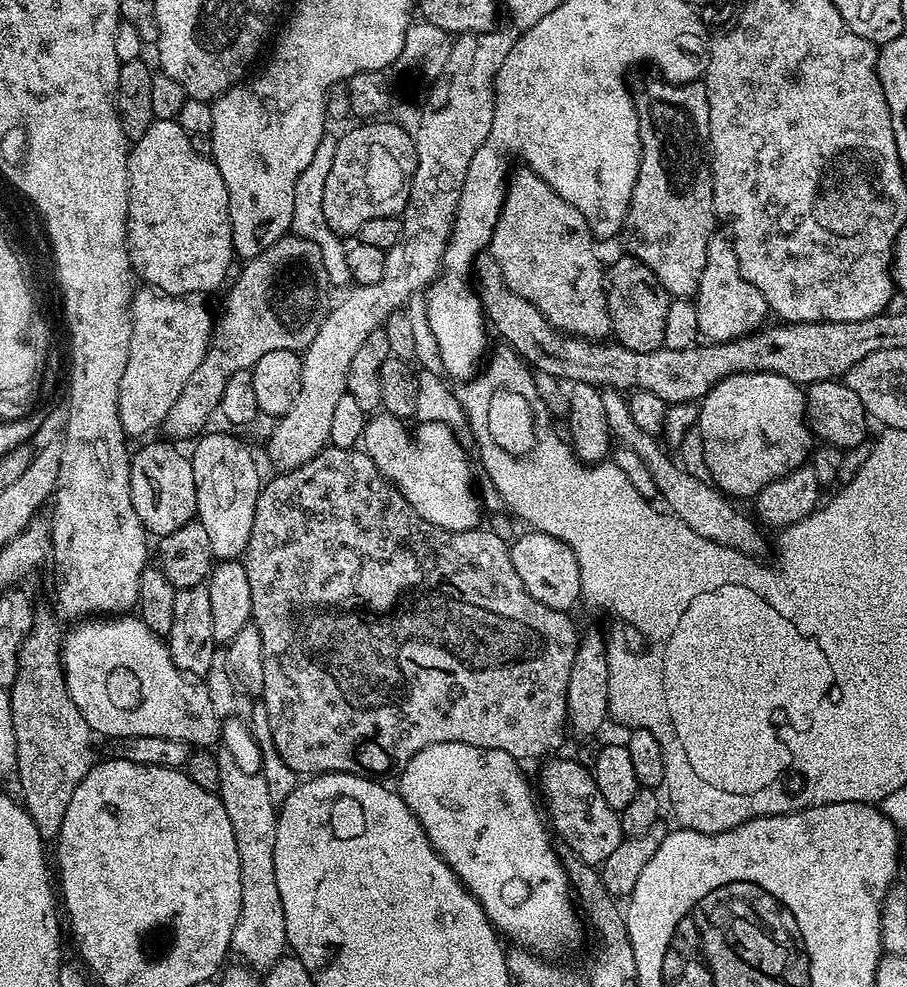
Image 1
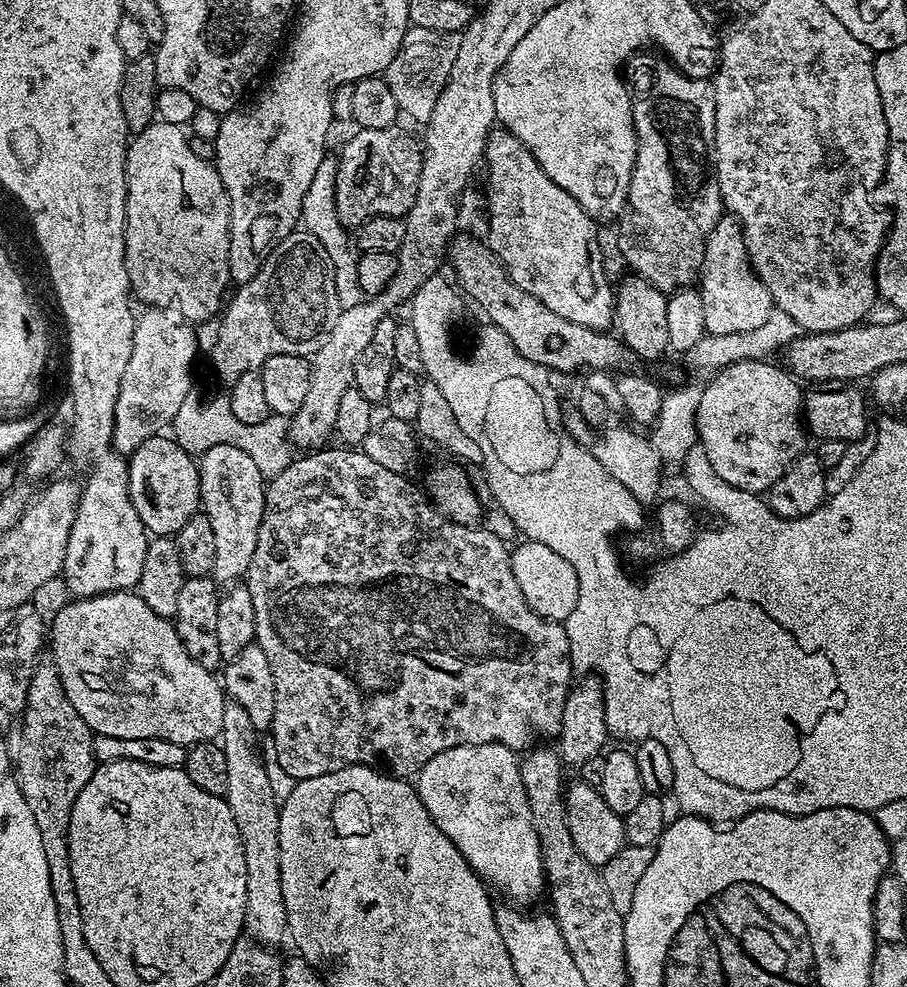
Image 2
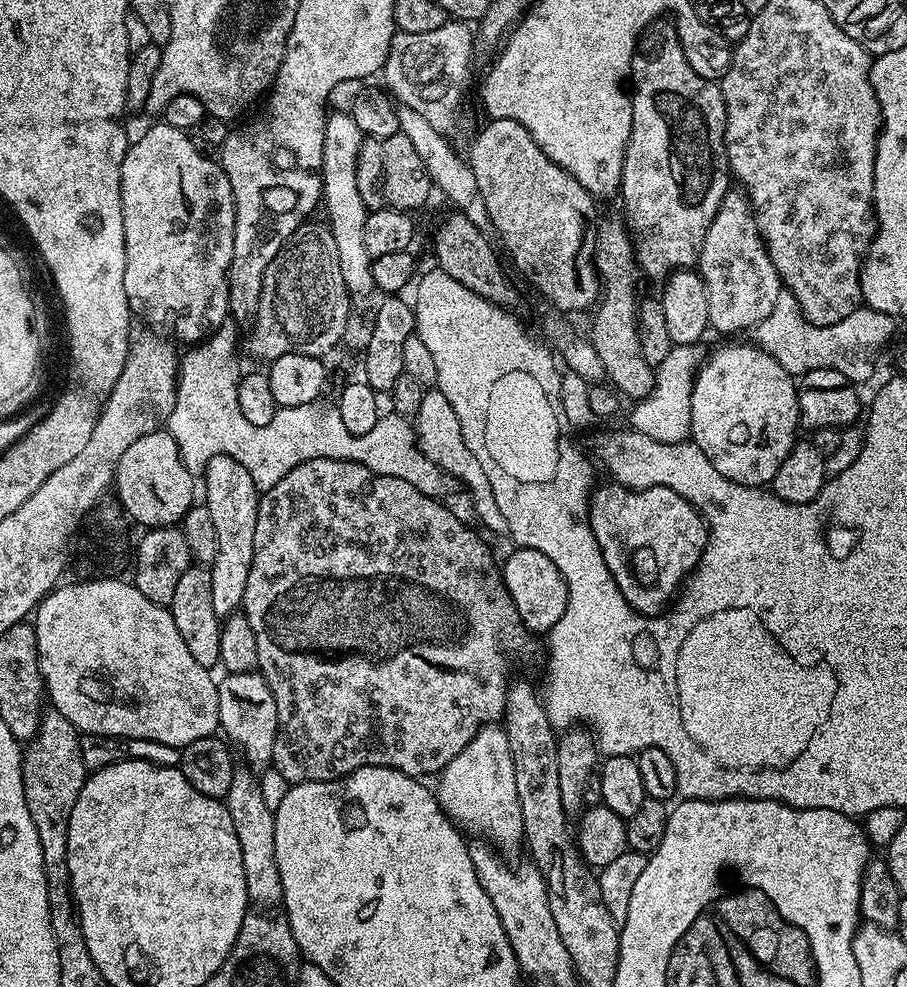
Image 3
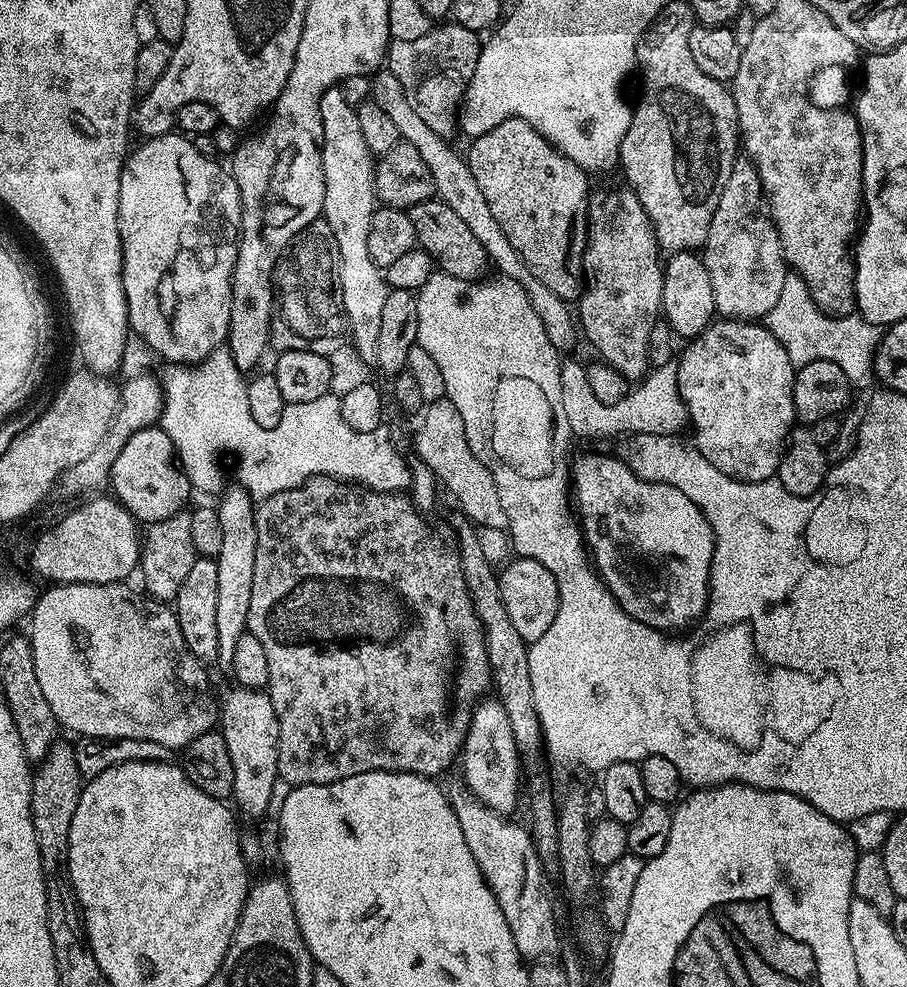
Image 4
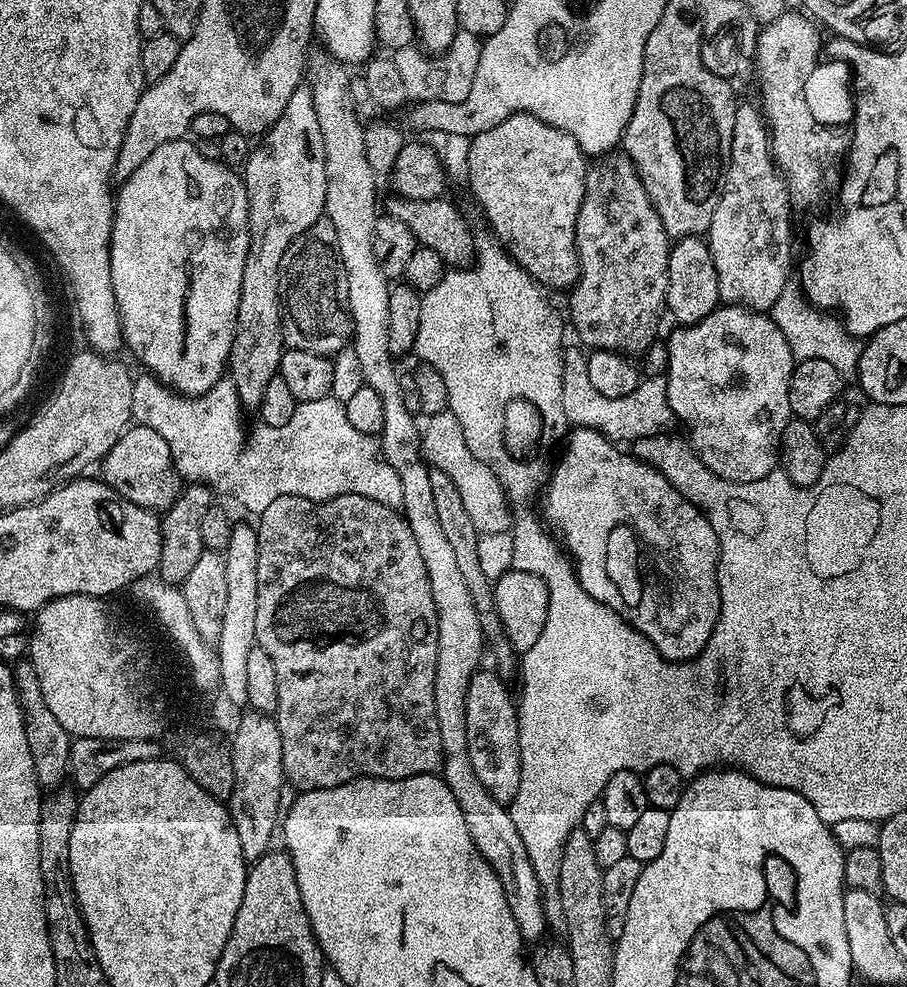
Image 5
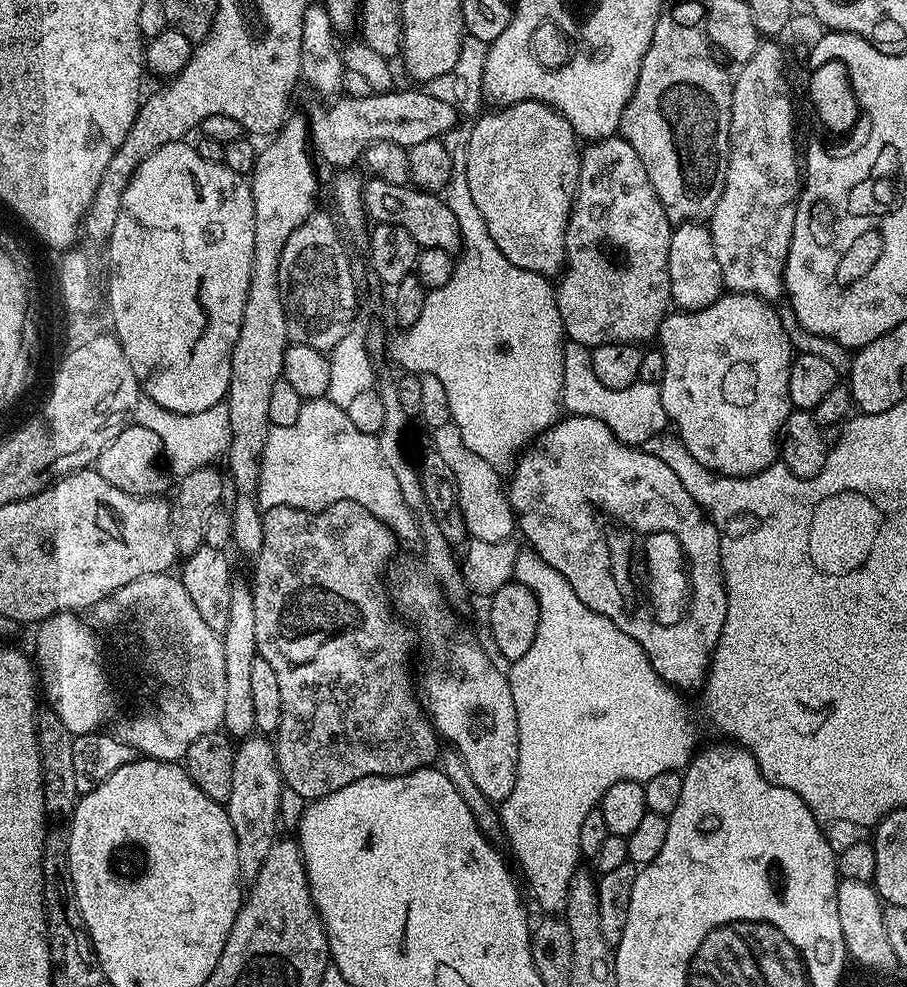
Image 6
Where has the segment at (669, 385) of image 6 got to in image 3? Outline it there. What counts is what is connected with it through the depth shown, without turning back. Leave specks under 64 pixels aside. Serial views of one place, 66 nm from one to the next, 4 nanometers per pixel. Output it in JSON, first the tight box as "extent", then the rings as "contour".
{"extent":[691,344,800,488],"contour":[[[724,344],[707,353],[696,373],[692,391],[691,439],[703,450],[706,458],[730,482],[758,488],[771,485],[778,466],[786,462],[790,450],[798,442],[800,407],[798,406],[797,381],[763,348],[748,344]]]}

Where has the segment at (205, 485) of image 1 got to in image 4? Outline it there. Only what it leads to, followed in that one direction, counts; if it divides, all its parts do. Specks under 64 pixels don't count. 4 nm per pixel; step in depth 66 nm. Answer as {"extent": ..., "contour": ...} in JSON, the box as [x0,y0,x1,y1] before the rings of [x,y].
{"extent":[215,486,258,665],"contour":[[[239,486],[225,487],[219,493],[220,504],[215,505],[218,518],[222,521],[222,550],[215,556],[218,566],[218,607],[215,622],[218,625],[219,663],[231,665],[234,646],[242,638],[248,626],[250,614],[250,586],[254,586],[254,554],[258,550],[256,529],[256,504],[246,489]]]}

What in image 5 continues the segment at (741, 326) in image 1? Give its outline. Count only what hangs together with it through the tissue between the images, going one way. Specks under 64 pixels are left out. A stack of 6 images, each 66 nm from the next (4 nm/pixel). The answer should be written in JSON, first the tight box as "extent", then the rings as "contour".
{"extent":[706,102,794,313],"contour":[[[740,102],[736,105],[734,130],[730,142],[730,158],[728,159],[728,168],[724,171],[724,193],[718,198],[718,206],[714,206],[714,218],[708,227],[706,239],[710,254],[714,258],[714,270],[718,272],[718,290],[720,291],[721,301],[724,304],[739,304],[740,307],[751,308],[754,312],[767,313],[774,306],[774,302],[778,302],[778,294],[782,294],[782,286],[786,286],[786,282],[794,272],[794,260],[792,264],[792,224],[788,221],[794,215],[794,209],[792,200],[788,197],[788,184],[781,176],[776,161],[772,158],[772,138],[768,134],[768,125],[764,119],[764,113],[755,103],[753,104]]]}

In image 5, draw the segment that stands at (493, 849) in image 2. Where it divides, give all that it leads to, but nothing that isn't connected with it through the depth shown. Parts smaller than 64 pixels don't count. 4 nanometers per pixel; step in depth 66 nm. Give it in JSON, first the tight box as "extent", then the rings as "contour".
{"extent":[466,671,520,804],"contour":[[[495,671],[475,673],[468,687],[466,698],[466,742],[470,750],[470,762],[474,762],[474,774],[478,774],[478,782],[486,786],[486,790],[501,804],[511,804],[514,794],[518,794],[520,785],[520,721],[514,696],[508,693],[509,685],[501,680]]]}

